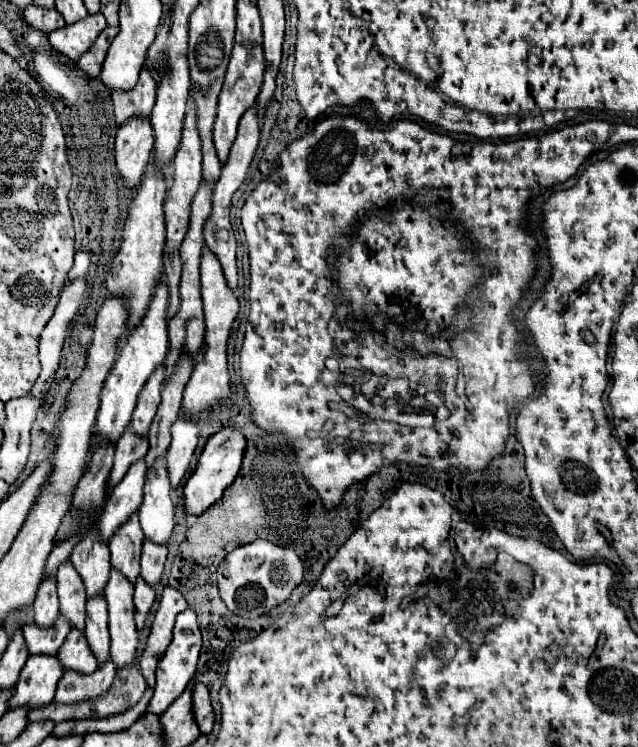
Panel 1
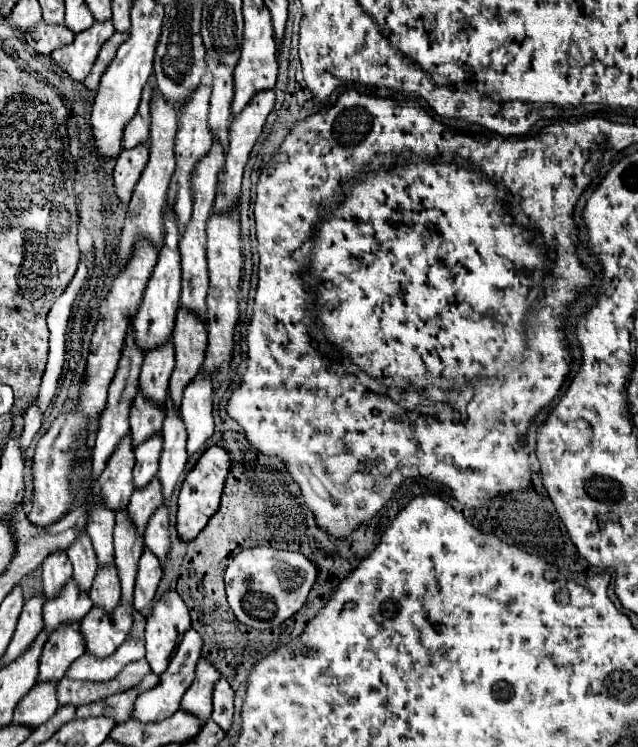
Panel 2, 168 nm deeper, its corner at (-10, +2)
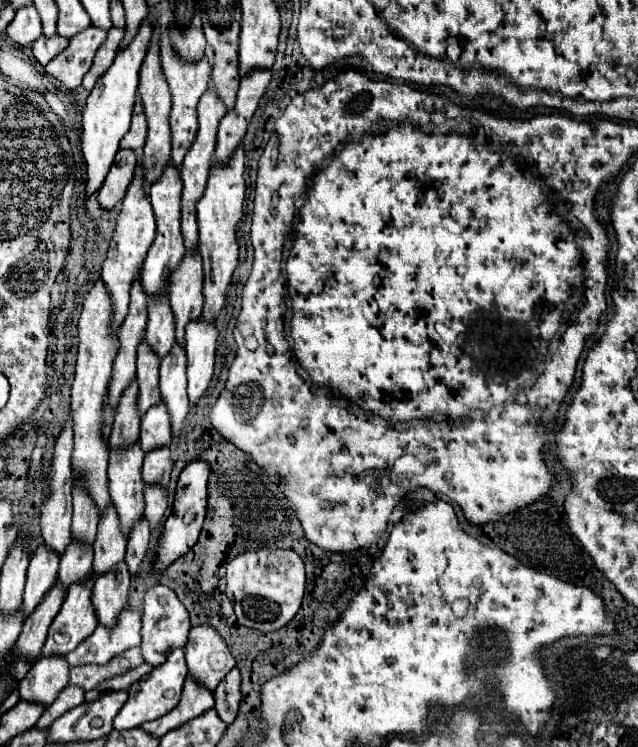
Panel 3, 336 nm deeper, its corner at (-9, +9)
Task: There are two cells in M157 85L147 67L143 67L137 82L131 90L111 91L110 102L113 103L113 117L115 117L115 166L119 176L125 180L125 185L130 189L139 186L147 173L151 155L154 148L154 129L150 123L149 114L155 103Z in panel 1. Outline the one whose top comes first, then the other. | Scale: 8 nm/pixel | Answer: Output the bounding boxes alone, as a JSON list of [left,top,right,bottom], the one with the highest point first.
[[110,66,156,125],[115,115,154,189]]

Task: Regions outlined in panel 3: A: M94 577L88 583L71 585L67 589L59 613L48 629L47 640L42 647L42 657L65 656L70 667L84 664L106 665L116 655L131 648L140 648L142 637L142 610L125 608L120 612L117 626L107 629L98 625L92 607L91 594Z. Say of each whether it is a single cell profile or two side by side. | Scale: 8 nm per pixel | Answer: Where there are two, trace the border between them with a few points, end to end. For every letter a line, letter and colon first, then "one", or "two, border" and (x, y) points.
A: two, border (98, 625), (82, 641), (65, 656)

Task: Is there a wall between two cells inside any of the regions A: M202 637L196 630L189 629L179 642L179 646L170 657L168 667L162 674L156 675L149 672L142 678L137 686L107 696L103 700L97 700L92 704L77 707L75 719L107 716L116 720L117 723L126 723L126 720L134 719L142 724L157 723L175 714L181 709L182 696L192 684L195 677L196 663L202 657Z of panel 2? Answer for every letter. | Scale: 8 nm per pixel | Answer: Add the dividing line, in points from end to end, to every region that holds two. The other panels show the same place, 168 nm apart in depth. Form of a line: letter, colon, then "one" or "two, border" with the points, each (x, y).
A: two, border (159, 675), (157, 683), (146, 689), (135, 699), (131, 713), (132, 718)

